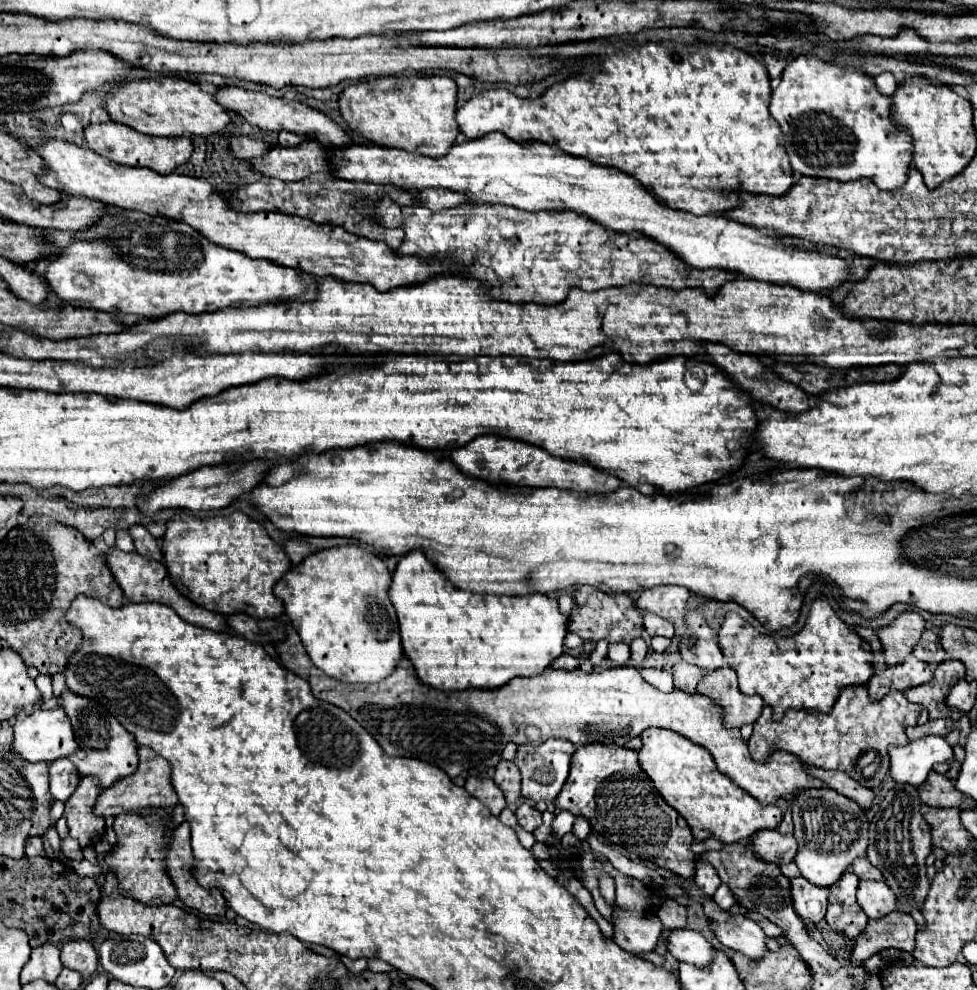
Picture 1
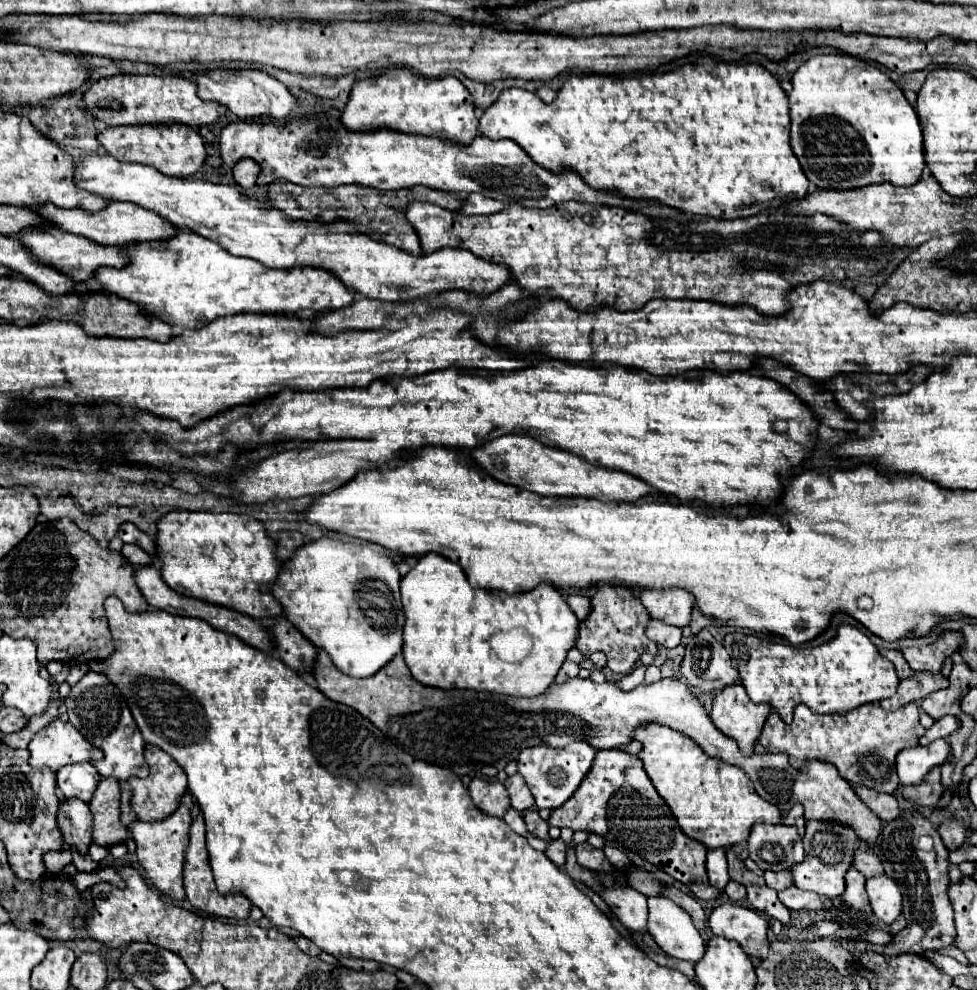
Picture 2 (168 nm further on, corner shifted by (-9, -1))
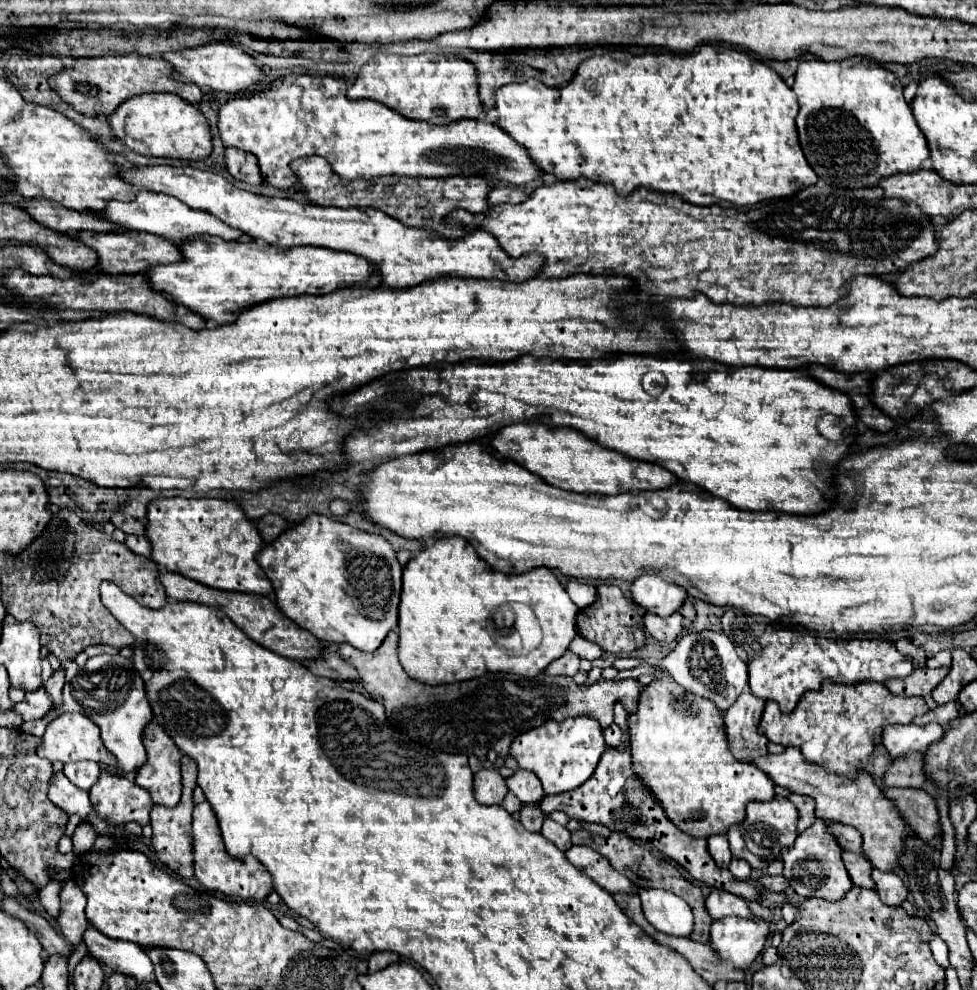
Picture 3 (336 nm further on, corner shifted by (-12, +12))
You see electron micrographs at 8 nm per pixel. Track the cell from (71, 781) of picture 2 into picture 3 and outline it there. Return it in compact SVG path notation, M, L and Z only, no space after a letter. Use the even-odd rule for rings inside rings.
M75 761L75 763L67 763L63 773L73 785L77 785L79 789L89 791L91 785L99 779L101 769L93 761Z

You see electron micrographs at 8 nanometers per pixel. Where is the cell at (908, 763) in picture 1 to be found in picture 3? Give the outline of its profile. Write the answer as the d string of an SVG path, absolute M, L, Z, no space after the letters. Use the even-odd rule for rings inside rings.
M939 723L927 725L887 725L883 729L883 745L891 757L901 757L907 751L923 753L931 743L943 737L945 729Z

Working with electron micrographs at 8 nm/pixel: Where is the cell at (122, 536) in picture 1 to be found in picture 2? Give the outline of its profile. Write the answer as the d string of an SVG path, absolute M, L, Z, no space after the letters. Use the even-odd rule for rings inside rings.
M124 544L124 548L122 548L122 556L124 558L128 558L128 562L132 562L132 564L150 564L152 560L148 558L148 554L144 554L144 550L140 550L140 546L136 546L136 544Z

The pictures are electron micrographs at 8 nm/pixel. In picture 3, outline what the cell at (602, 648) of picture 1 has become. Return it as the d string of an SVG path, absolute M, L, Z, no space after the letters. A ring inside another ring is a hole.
M577 635L577 637L571 641L569 651L573 651L577 657L581 657L581 659L589 659L589 661L599 659L599 657L603 655L603 651L599 649L599 645L595 645L595 643L583 639L581 635Z

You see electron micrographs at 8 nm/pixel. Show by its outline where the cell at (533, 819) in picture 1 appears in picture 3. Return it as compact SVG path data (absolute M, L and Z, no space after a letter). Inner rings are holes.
M525 805L521 809L521 823L527 831L531 833L539 833L541 831L541 825L545 821L545 815L541 813L541 809L537 805Z

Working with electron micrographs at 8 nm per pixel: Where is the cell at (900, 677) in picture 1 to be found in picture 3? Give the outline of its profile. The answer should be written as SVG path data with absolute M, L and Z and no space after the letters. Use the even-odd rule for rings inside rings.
M939 667L939 669L915 669L911 675L903 679L887 679L885 687L895 693L895 695L917 695L925 697L929 695L949 673L949 667Z

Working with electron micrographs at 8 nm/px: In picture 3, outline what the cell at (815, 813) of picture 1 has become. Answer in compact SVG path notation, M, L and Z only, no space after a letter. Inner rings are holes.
M817 819L809 829L805 829L791 847L781 851L783 877L789 879L791 889L801 897L821 897L825 901L839 901L853 887L851 877L841 861L841 849L835 839L825 831L825 823Z

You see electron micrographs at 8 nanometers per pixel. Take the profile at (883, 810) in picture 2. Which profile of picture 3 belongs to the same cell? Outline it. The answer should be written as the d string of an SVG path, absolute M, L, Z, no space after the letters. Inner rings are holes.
M887 789L885 795L895 801L901 809L905 821L927 841L927 845L935 845L941 849L941 821L937 811L935 797L925 789Z

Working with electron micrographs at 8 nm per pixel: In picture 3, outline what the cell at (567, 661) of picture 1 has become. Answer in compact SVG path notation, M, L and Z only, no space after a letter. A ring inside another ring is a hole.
M567 651L563 657L559 657L557 661L553 661L547 669L545 675L565 675L565 677L573 677L579 671L579 659Z

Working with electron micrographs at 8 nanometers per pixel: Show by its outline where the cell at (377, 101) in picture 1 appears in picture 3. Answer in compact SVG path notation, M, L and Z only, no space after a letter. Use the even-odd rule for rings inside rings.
M389 55L387 59L379 63L367 63L363 65L359 77L355 83L347 89L349 99L375 99L393 111L401 113L407 119L415 121L427 121L431 125L449 125L459 119L479 119L483 115L483 103L479 99L479 83L477 83L477 73L475 67L457 57L453 61L431 61L427 55L413 55L413 57L403 57L403 55Z

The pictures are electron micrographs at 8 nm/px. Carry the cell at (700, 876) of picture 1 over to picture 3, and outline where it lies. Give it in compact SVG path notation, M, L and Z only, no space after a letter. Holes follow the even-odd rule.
M721 833L721 835L711 835L707 839L707 849L711 853L711 857L715 859L715 863L723 869L729 865L731 861L731 851L729 851L729 843L727 843L727 835Z

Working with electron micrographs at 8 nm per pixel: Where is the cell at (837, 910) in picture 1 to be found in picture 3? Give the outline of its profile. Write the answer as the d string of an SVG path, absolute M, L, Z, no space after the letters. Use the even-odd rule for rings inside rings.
M843 851L843 863L845 863L847 871L849 871L849 877L851 877L853 885L875 889L873 879L871 879L873 865L863 855L855 855L855 853L849 853L849 851Z

